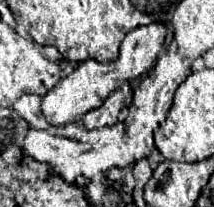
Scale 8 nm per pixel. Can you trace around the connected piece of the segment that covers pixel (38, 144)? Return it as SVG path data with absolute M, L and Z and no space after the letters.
M165 53L157 61L157 65L133 89L129 123L115 123L111 127L101 127L93 131L87 129L83 131L79 123L69 123L65 127L49 127L45 131L31 129L27 131L23 151L31 159L53 165L67 183L73 183L77 175L99 181L105 177L105 173L109 173L115 167L133 165L155 151L155 143L153 143L155 129L171 113L175 89L183 83L187 73L189 73L189 65L179 53Z

